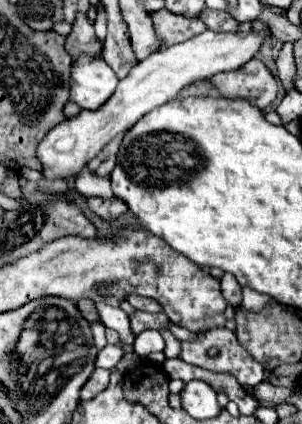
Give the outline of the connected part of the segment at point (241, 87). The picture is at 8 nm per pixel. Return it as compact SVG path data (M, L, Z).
M258 59L248 61L236 71L218 73L212 81L224 97L246 99L260 109L266 109L276 99L276 79Z

